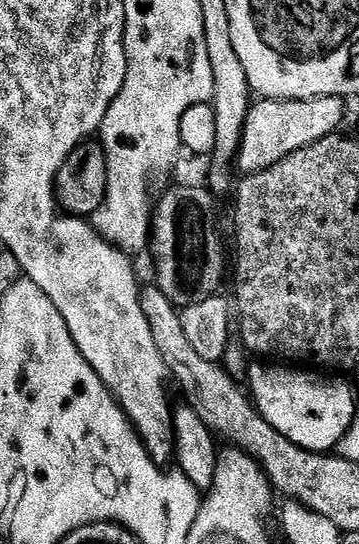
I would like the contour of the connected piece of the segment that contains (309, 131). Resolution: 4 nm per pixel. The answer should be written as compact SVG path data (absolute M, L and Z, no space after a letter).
M309 98L306 102L256 101L250 107L244 122L242 138L247 142L247 146L242 143L239 145L239 174L246 176L261 172L265 168L275 166L285 156L336 133L343 122L343 104L343 98Z

